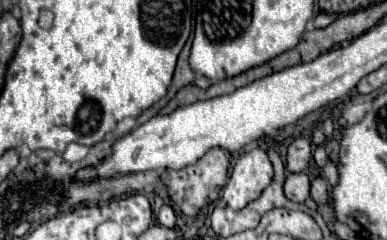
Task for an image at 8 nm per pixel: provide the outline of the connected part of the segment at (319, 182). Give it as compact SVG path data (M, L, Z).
M322 177L312 179L312 199L318 205L326 205L330 201L330 187L328 187L328 183Z

